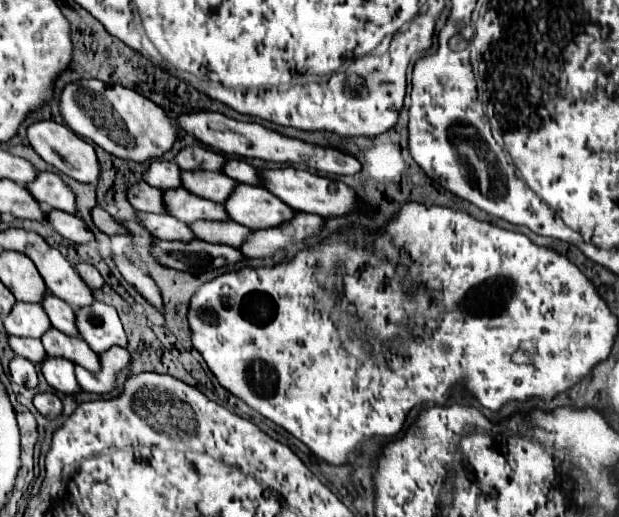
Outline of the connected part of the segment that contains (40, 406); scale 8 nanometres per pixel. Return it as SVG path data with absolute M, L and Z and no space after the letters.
M53 392L37 394L35 400L33 400L33 404L35 404L37 412L39 412L41 416L49 418L49 420L57 418L57 416L63 412L63 404L61 404L61 400L57 398L57 394L53 394Z

